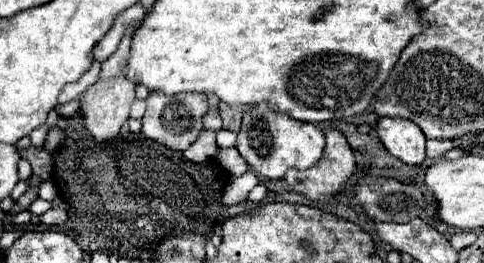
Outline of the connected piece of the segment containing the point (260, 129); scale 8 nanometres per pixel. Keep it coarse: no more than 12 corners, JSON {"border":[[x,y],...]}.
{"border":[[259,102],[235,148],[265,178],[307,170],[325,134]]}

